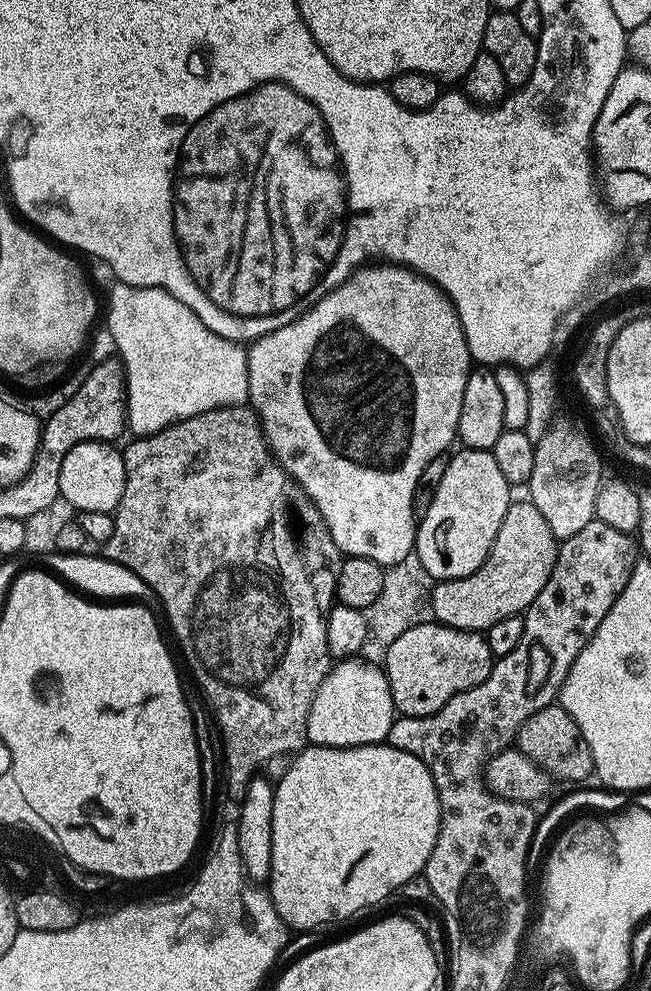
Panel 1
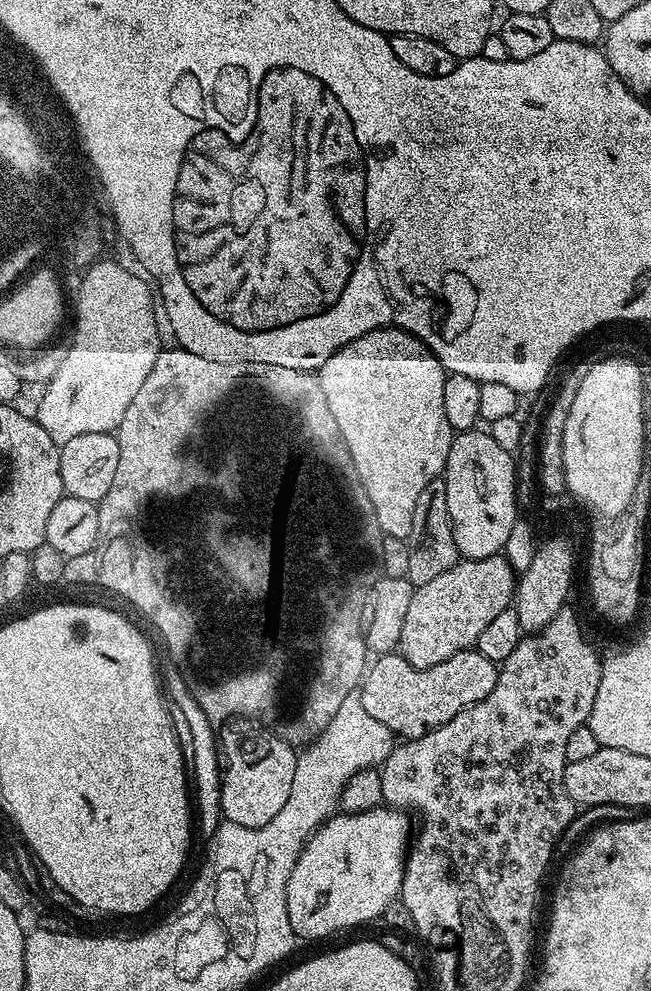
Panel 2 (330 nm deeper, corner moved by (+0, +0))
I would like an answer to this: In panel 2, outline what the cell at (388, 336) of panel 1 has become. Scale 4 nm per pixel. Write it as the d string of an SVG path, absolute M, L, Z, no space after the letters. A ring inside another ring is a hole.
M375 328L368 332L362 338L351 340L346 346L342 346L318 370L318 379L322 388L322 394L326 396L326 406L330 406L330 414L334 422L338 422L338 430L344 439L346 450L352 459L354 470L360 479L360 485L364 488L364 493L368 495L374 514L376 515L376 524L385 537L393 540L407 541L412 534L412 523L414 522L414 506L418 503L418 498L422 495L422 490L430 486L430 482L437 479L443 473L446 466L446 458L450 454L452 437L454 430L450 422L446 422L446 409L442 407L442 386L446 373L444 367L438 362L438 358L433 352L428 351L419 340L413 338L408 332L400 328Z

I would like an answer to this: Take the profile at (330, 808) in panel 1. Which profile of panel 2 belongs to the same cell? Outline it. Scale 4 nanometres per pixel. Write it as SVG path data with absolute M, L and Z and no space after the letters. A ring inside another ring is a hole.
M391 806L333 814L309 836L294 862L294 870L290 870L290 882L286 886L286 910L296 937L301 941L320 940L343 928L356 928L375 916L383 917L386 906L399 897L402 886L406 853L410 848L407 818L401 809Z

